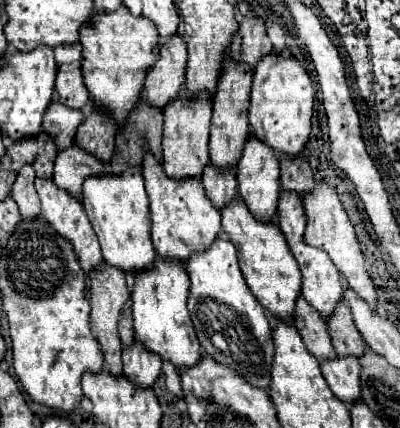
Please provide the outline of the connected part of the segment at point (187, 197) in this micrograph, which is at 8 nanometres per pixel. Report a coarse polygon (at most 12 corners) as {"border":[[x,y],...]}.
{"border":[[143,154],[151,240],[185,262],[221,232],[201,178]]}

